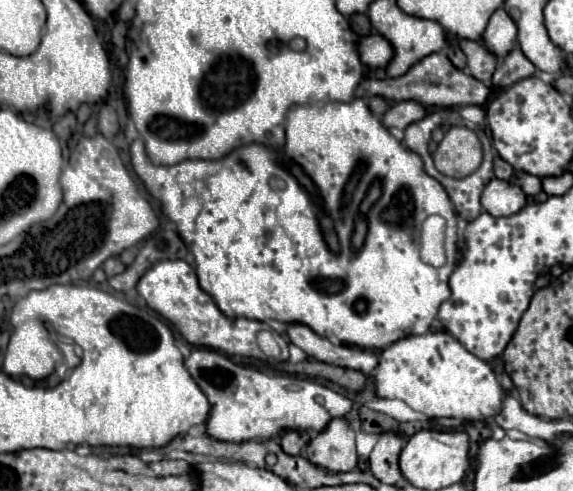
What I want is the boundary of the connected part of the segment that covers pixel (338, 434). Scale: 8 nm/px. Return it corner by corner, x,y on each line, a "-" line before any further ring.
336,418
332,420
324,432
320,432
310,446
306,446
306,458
324,468
326,472
350,472
358,464
356,446
354,446
354,430
348,420

